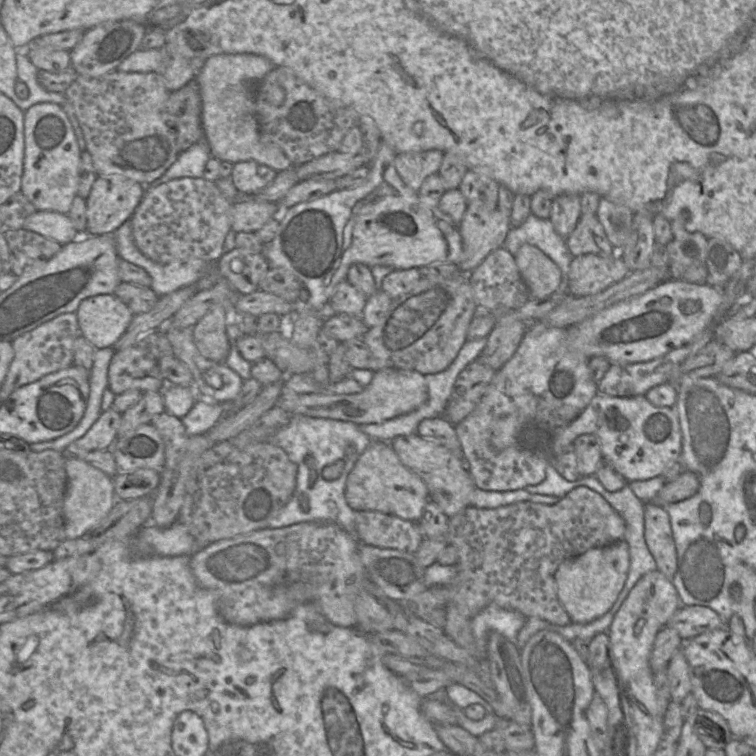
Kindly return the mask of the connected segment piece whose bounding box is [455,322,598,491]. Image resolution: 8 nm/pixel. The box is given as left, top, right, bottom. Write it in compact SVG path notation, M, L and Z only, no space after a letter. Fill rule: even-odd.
M534 322L530 324L516 352L509 361L507 361L502 368L496 372L478 405L466 418L455 425L455 431L463 451L463 456L468 461L468 471L476 488L484 491L513 491L525 489L527 486L540 484L546 477L545 474L547 466L552 464L550 451L551 437L574 421L585 410L592 398L598 393L598 385L592 379L589 370L589 359L580 352L570 350L567 338L567 328L551 327L546 325L544 322ZM501 431L517 431L516 442L500 449L496 448L492 443L492 435L494 432Z

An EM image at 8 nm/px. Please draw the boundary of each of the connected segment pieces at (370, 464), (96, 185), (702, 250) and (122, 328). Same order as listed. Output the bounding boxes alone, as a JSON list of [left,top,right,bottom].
[[345,440,430,522],[86,175,144,236],[666,213,708,284],[77,294,134,348]]

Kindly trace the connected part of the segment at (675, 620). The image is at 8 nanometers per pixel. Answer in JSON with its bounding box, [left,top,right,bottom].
[666,606,728,640]

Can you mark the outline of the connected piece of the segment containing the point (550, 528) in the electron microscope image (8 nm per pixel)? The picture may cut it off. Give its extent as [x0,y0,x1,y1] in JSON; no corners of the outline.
[402,487,624,630]

